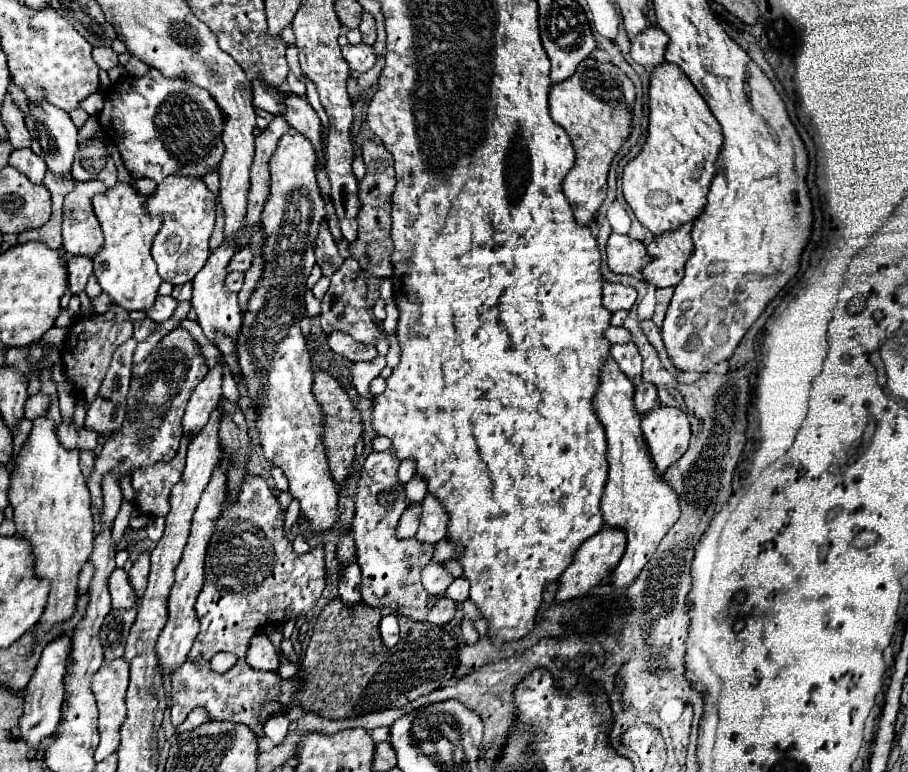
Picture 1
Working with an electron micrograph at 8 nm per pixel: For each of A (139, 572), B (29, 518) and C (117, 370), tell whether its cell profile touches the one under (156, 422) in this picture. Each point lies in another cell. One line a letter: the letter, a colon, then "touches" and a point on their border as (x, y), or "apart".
A: apart
B: touches (89, 493)
C: touches (126, 400)

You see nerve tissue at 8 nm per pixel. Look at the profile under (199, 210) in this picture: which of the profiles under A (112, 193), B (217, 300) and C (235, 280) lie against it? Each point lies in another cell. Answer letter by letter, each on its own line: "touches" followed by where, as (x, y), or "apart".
A: touches (154, 237)
B: touches (201, 268)
C: apart

